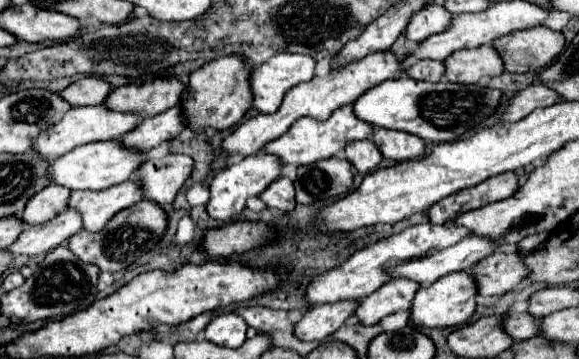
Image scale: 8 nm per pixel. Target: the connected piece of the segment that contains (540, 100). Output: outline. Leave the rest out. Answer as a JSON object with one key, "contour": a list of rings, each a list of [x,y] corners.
{"contour":[[[532,84],[528,88],[524,88],[522,92],[518,92],[512,100],[510,106],[504,112],[504,120],[506,122],[518,122],[522,118],[526,118],[530,112],[534,112],[536,108],[546,108],[556,104],[558,100],[562,100],[558,96],[558,92],[554,92],[552,88],[546,88],[546,84]]]}

